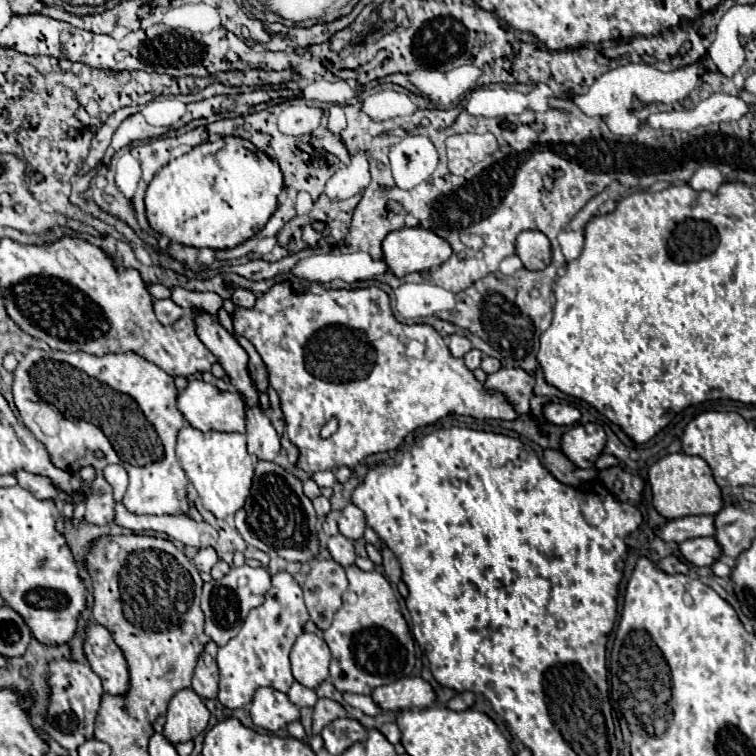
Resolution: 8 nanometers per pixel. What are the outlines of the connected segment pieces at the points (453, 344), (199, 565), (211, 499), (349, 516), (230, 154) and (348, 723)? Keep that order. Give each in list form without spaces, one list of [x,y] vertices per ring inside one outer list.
[[[452,335],[448,339],[448,349],[450,349],[450,353],[454,357],[464,357],[472,349],[472,345],[470,345],[470,341],[464,335]]]
[[[206,547],[206,549],[200,549],[194,557],[194,565],[198,571],[210,571],[218,561],[218,555],[212,547]]]
[[[186,425],[178,433],[176,457],[188,481],[196,487],[202,505],[216,519],[226,519],[244,507],[254,477],[254,465],[256,465],[256,459],[246,451],[244,433],[220,433],[220,431],[202,433]]]
[[[346,505],[342,509],[342,517],[338,519],[338,527],[340,527],[340,533],[352,541],[356,539],[362,539],[364,535],[364,529],[366,529],[366,517],[364,517],[364,511],[360,511],[356,505]]]
[[[222,137],[216,143],[202,143],[194,147],[190,153],[170,161],[154,175],[144,195],[146,219],[150,227],[156,233],[168,237],[170,243],[182,243],[198,249],[232,249],[254,237],[266,225],[266,221],[276,211],[278,195],[282,189],[282,171],[276,161],[258,151],[250,141]]]
[[[344,717],[344,719],[336,719],[334,723],[326,725],[320,735],[324,739],[324,749],[332,755],[340,755],[352,743],[364,741],[366,739],[366,729],[356,719]]]

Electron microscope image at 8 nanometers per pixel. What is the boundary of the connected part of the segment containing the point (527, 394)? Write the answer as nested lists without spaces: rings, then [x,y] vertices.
[[[502,367],[500,371],[488,375],[488,379],[486,379],[486,383],[484,383],[484,389],[486,389],[486,391],[498,391],[498,393],[502,393],[502,395],[510,401],[510,405],[514,405],[514,411],[516,411],[516,413],[520,413],[520,415],[531,415],[531,417],[540,422],[540,420],[534,417],[530,411],[532,387],[534,387],[534,377],[528,375],[526,371],[514,369],[514,367]]]

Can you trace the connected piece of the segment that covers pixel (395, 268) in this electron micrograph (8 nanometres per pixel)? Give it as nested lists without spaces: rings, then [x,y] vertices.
[[[402,227],[386,235],[382,253],[388,271],[396,277],[404,277],[414,271],[428,271],[442,265],[452,255],[452,249],[432,231],[422,227]]]

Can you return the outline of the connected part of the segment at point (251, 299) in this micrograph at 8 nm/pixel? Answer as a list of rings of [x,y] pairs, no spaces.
[[[236,289],[236,291],[232,293],[232,303],[234,303],[236,307],[252,309],[254,303],[256,303],[256,297],[254,297],[254,293],[248,291],[248,289]]]

